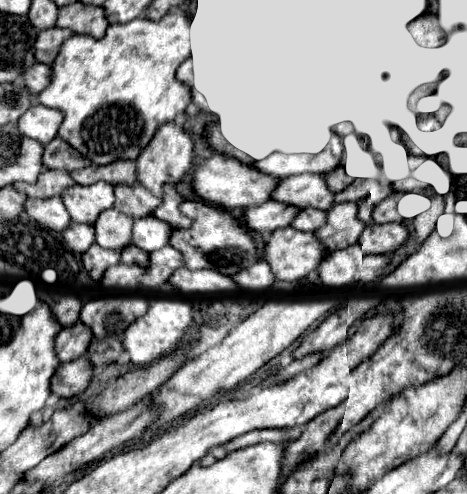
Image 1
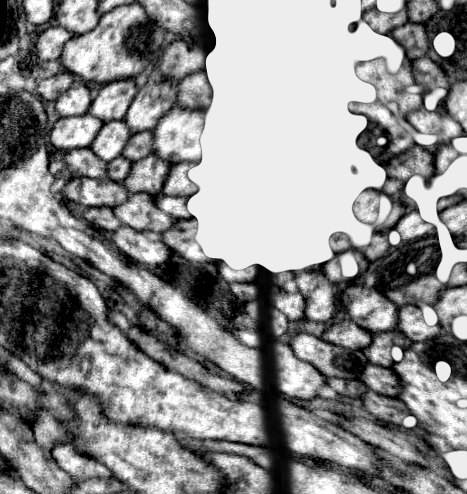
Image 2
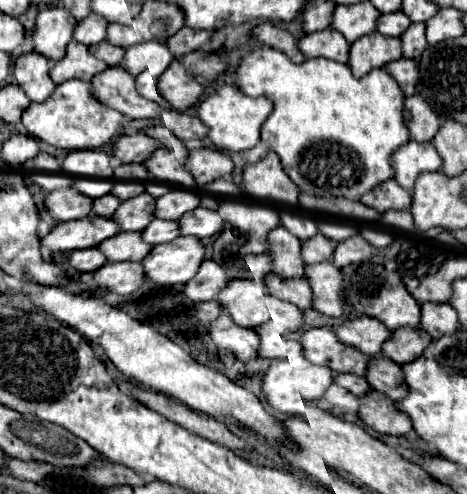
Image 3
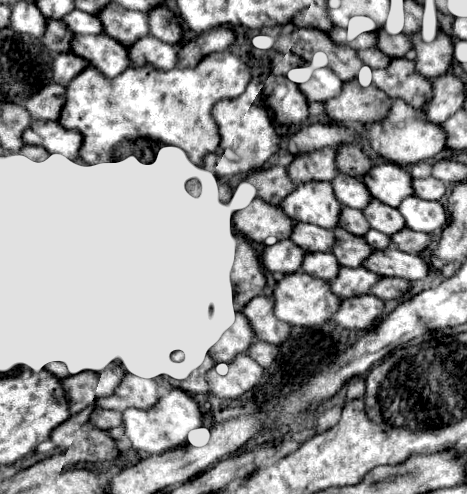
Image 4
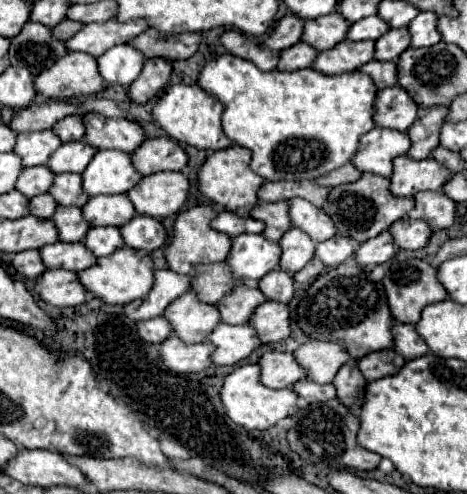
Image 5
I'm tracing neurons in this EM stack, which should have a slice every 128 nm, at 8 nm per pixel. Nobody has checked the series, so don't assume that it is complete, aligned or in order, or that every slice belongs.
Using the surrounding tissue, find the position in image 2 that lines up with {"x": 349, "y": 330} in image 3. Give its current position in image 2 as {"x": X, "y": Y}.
{"x": 321, "y": 333}

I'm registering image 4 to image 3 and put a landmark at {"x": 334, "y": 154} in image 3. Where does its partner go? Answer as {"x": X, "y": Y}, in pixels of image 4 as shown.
{"x": 127, "y": 148}

